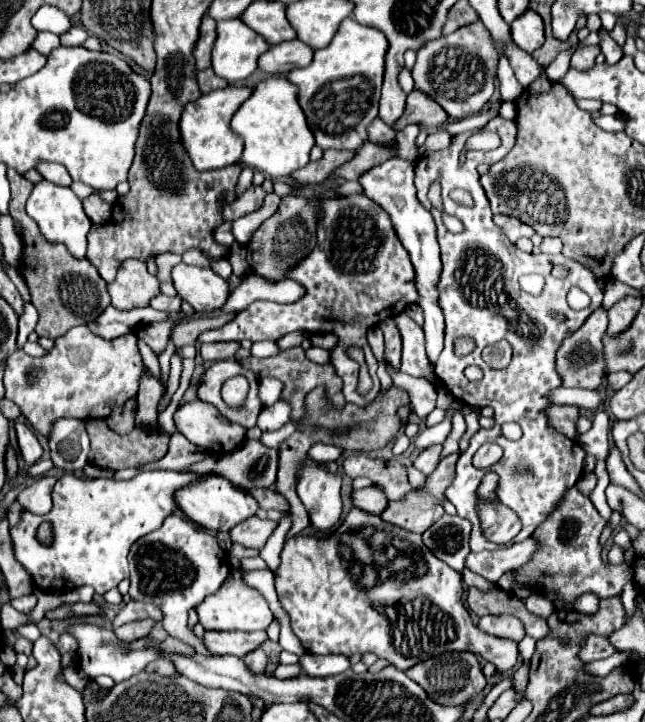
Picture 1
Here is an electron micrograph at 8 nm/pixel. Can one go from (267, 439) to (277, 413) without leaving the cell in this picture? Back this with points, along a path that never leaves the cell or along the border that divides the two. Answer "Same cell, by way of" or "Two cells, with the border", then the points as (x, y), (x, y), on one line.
Two cells, with the border (263, 433), (276, 432), (289, 421)

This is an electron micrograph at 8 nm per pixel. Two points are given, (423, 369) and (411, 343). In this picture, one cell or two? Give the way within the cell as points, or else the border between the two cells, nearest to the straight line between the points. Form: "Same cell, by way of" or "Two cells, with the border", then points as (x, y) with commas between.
Same cell, by way of (419, 348)

